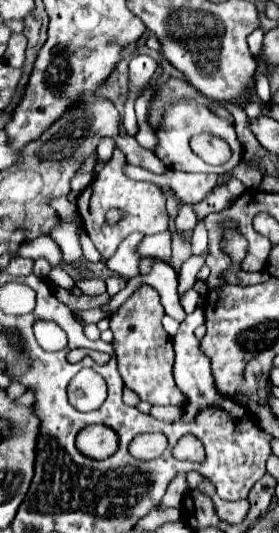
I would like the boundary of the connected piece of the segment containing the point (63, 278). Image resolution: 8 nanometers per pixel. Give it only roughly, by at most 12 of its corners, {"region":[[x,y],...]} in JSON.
{"region":[[52,267],[48,279],[68,291],[74,287],[72,277],[60,267]]}

